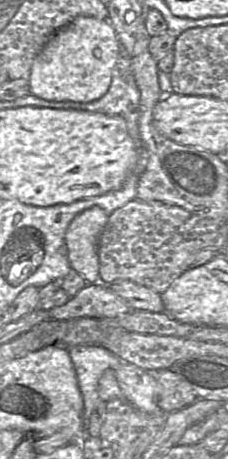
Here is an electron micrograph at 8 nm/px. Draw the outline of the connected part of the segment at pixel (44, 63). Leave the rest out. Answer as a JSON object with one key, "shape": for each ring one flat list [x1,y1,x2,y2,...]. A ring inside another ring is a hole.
{"shape":[[78,16,57,30,35,58,30,94,47,101,90,102,108,90,114,68,120,61,120,43,112,25,94,17]]}

